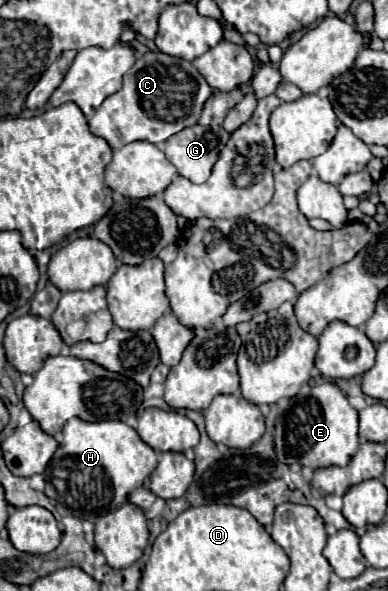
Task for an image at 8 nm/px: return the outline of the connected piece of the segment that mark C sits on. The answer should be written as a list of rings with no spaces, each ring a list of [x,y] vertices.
[[[148,51],[124,75],[122,89],[104,99],[88,125],[90,131],[106,139],[112,149],[120,149],[132,141],[164,143],[184,127],[196,125],[200,107],[208,95],[212,95],[212,89],[190,61]]]

